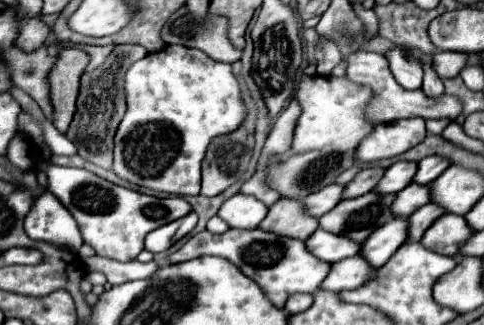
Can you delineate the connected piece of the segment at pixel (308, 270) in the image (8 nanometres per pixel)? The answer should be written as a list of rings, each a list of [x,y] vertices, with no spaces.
[[[255,228],[255,230],[227,230],[225,234],[209,234],[207,230],[203,230],[201,234],[195,234],[193,238],[189,238],[175,254],[169,256],[171,264],[177,262],[187,262],[193,260],[197,256],[221,256],[231,260],[237,268],[241,268],[241,272],[249,278],[253,278],[269,296],[269,300],[275,306],[283,306],[285,300],[291,294],[297,292],[309,292],[313,294],[321,282],[325,280],[325,276],[331,270],[329,262],[319,260],[317,256],[313,256],[303,240],[297,238],[287,238],[287,236],[277,236],[273,232]]]

